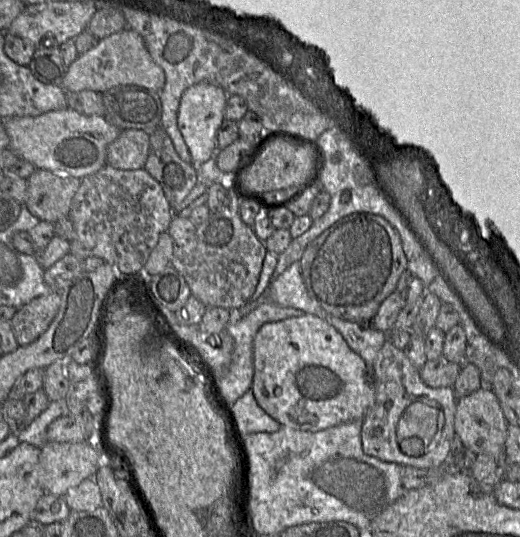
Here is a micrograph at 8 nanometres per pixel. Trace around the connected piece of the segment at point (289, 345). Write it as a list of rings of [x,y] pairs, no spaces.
[[[312,314],[261,326],[253,341],[251,390],[272,418],[294,429],[316,432],[364,419],[375,401],[372,369],[327,321]]]

